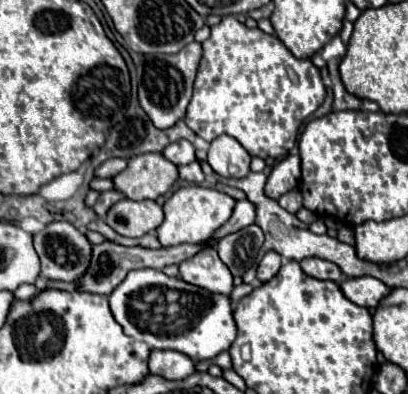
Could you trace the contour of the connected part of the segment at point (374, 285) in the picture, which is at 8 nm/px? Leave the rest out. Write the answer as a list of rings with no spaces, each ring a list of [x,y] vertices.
[[[358,277],[358,279],[346,279],[340,285],[342,293],[360,307],[376,307],[388,293],[390,287],[386,287],[382,281],[374,277]]]

